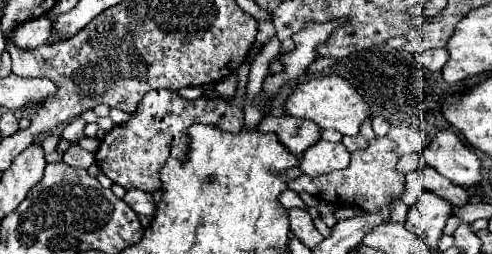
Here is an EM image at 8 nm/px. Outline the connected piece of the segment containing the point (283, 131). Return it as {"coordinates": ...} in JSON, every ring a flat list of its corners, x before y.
{"coordinates":[[266,116,260,120,258,130,264,134,276,134,280,144,296,156,302,156,306,148,320,140,320,128,314,122,294,116]]}

